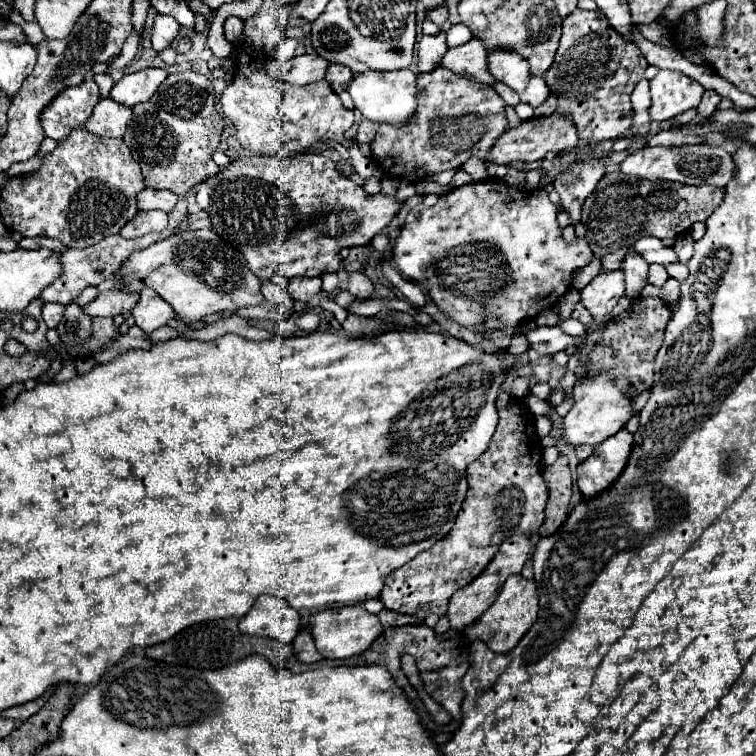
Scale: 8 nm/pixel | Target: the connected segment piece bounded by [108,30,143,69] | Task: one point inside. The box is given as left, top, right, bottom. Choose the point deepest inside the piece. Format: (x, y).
(131, 45)

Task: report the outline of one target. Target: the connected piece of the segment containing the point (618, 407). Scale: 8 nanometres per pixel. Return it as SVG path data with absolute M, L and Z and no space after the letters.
M595 376L595 378L581 378L575 382L573 388L573 406L571 410L559 420L561 424L561 440L579 446L579 444L589 444L597 446L609 436L613 436L619 428L625 426L625 422L633 416L635 412L629 406L629 398L623 396L613 384L609 376Z

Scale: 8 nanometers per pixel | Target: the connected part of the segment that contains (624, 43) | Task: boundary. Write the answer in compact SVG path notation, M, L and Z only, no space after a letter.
M573 10L563 18L559 50L545 74L551 96L557 96L559 100L555 116L571 118L579 140L583 142L621 138L633 124L635 112L631 106L631 90L643 78L645 68L647 60L641 50L615 32L615 28L599 22L595 10Z

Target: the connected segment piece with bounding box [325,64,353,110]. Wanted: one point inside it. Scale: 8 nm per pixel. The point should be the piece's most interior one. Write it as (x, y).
(339, 77)

